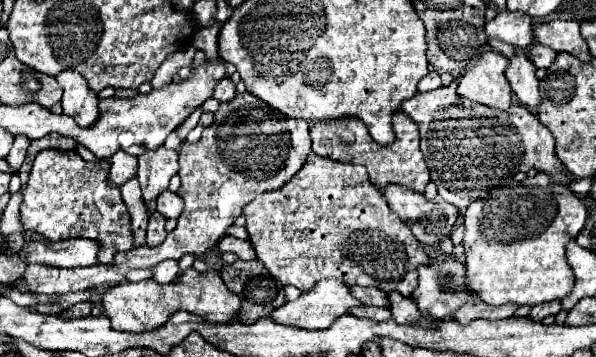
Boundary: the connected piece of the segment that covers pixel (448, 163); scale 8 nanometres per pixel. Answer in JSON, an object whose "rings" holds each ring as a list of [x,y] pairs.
{"rings":[[[456,82],[426,94],[418,92],[402,102],[402,112],[418,124],[420,148],[430,178],[446,202],[466,208],[482,198],[484,192],[496,186],[508,186],[516,172],[528,172],[530,168],[552,174],[564,184],[574,178],[556,156],[552,132],[528,108],[514,104],[508,112],[498,112],[498,116],[474,116],[472,106],[472,100],[456,92]]]}

